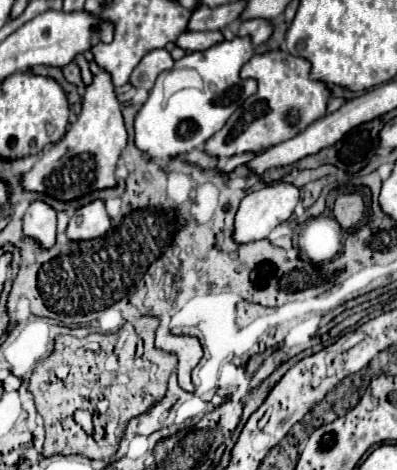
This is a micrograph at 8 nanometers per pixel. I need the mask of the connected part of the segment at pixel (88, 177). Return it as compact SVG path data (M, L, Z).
M91 62L93 82L85 86L85 94L81 100L81 114L49 152L45 152L29 170L29 176L23 176L23 188L33 192L47 192L47 196L55 196L61 200L73 200L87 190L113 188L115 180L115 164L119 154L127 144L127 130L123 124L121 104L115 94L115 86L111 82L111 74L107 70L99 70L95 62Z

